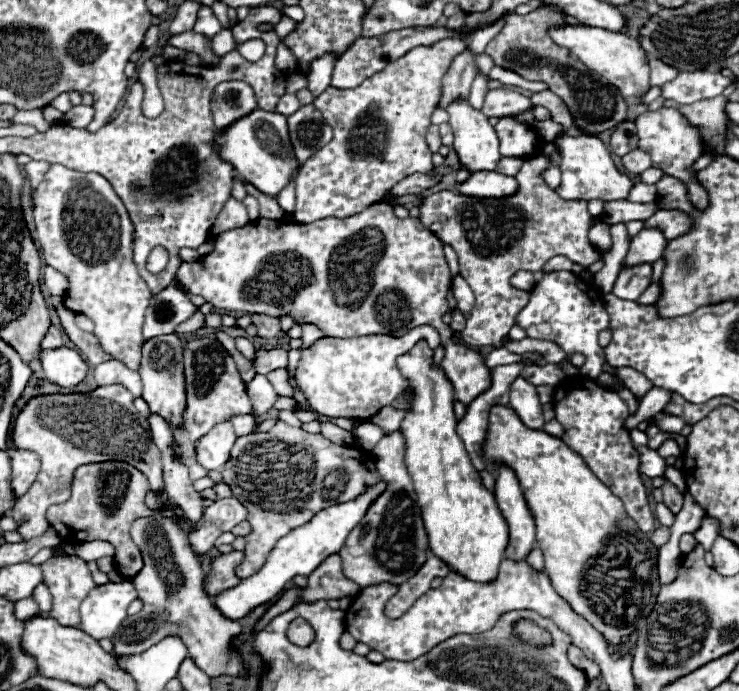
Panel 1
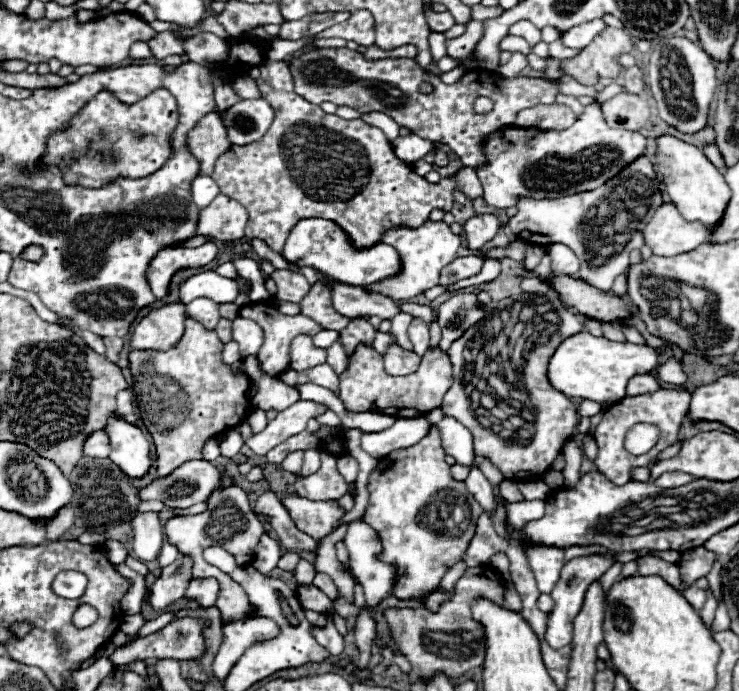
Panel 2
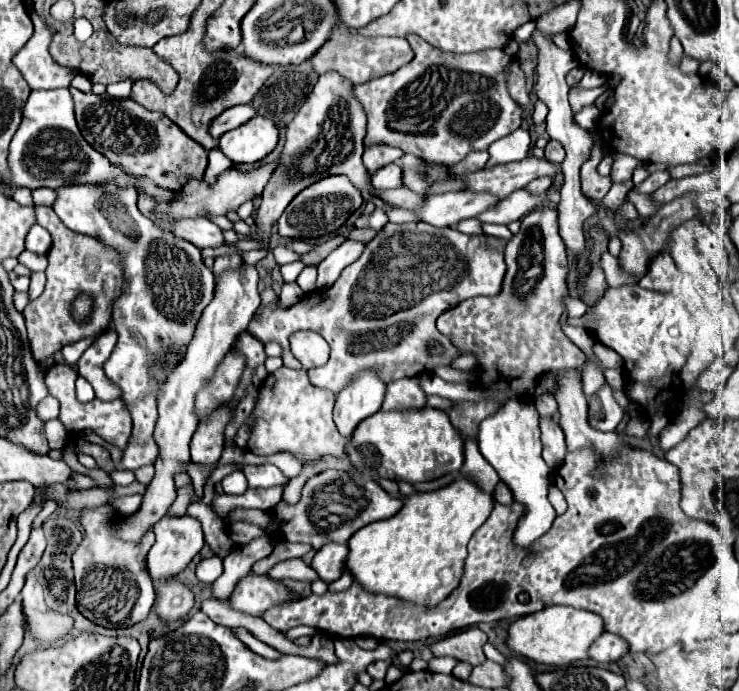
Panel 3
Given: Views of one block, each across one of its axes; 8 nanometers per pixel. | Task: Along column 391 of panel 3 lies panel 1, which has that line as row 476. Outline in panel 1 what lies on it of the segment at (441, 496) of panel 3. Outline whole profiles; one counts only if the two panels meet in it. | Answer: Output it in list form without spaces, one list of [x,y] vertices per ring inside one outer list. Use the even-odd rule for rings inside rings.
[[[492,408],[488,418],[484,456],[516,472],[536,522],[536,544],[544,554],[544,570],[552,586],[604,636],[608,646],[622,644],[622,638],[638,630],[640,620],[656,604],[660,588],[656,566],[658,548],[626,514],[620,498],[560,438],[530,430],[510,408]],[[598,560],[608,562],[608,570],[604,568],[604,576],[600,576],[604,582],[592,582],[592,568]]]

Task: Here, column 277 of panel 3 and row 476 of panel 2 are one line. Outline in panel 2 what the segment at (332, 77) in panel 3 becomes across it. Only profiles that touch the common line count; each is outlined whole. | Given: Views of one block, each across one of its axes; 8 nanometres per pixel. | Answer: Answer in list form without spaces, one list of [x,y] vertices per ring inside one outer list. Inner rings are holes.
[[[192,460],[144,488],[140,498],[162,500],[168,508],[186,508],[208,500],[216,488],[222,488],[220,472],[208,460]]]

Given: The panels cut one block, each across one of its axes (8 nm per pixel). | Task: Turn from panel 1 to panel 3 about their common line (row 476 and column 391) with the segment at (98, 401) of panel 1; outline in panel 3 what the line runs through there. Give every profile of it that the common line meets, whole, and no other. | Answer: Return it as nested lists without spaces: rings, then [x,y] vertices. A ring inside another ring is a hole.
[[[336,24],[336,28],[332,28],[328,44],[324,44],[324,48],[320,48],[310,58],[310,64],[314,66],[314,70],[318,74],[326,74],[326,72],[334,70],[340,76],[352,80],[354,84],[362,84],[364,80],[372,80],[376,76],[384,76],[384,74],[392,74],[392,72],[400,70],[404,64],[408,64],[412,60],[412,56],[414,56],[414,52],[404,38],[388,38],[388,36],[364,38],[364,36],[344,28],[342,24]],[[370,146],[364,152],[364,166],[368,168],[370,174],[374,174],[376,170],[384,168],[386,164],[396,162],[404,152],[400,152],[398,148],[392,146]]]

